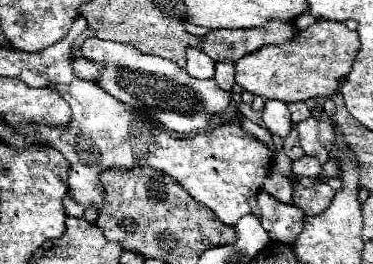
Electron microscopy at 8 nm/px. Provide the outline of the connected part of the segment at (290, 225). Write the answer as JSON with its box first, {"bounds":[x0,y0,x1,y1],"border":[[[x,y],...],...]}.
{"bounds":[258,193,304,243],"border":[[[258,193],[258,205],[262,209],[262,227],[272,241],[294,243],[304,227],[304,211],[296,205],[284,205],[272,199],[268,193]]]}

